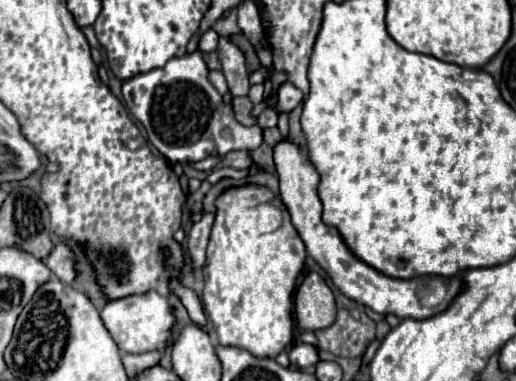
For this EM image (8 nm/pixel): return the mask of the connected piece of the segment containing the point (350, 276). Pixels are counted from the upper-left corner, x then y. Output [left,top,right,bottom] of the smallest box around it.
[273,141,463,319]

